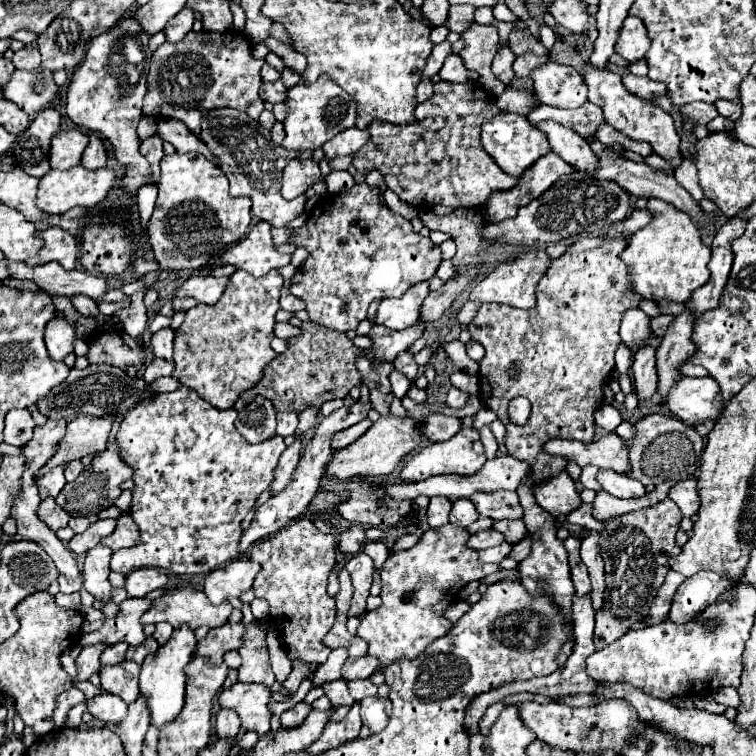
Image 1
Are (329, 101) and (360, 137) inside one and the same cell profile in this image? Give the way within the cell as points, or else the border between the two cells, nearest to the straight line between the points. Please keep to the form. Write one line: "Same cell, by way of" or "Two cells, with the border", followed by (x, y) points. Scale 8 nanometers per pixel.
Two cells, with the border (322, 148), (322, 146), (324, 146), (326, 142), (329, 142), (334, 136), (341, 134), (344, 130), (347, 130), (348, 128), (353, 128), (355, 125)

